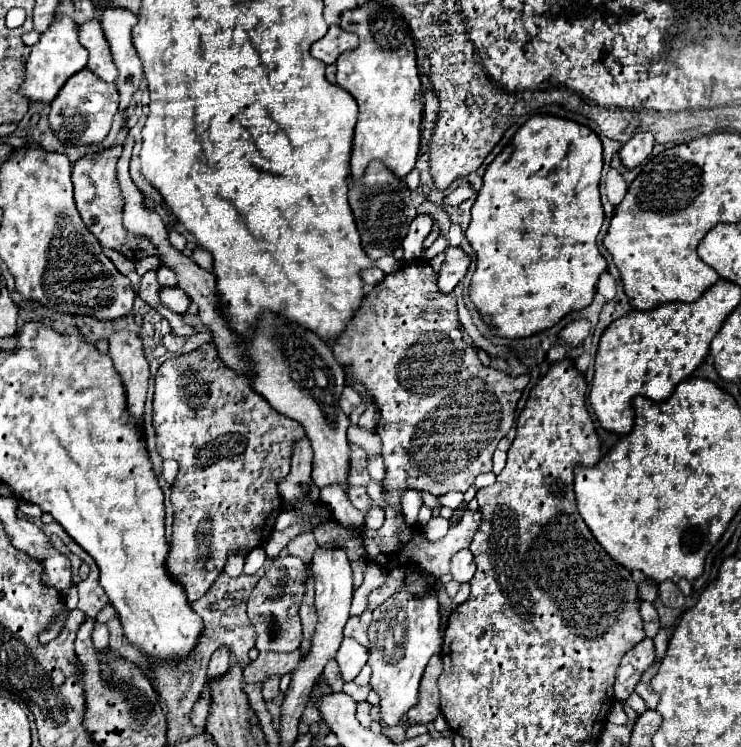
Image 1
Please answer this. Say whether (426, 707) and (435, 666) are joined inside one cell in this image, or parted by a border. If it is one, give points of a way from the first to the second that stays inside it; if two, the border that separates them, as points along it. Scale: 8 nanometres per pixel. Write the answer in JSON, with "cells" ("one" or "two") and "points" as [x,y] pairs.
{"cells":"one","points":[[430,687]]}

